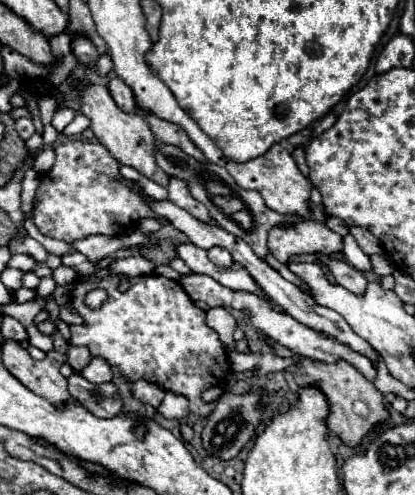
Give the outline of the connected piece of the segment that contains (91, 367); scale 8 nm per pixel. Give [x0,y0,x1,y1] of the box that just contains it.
[80,357,113,385]

